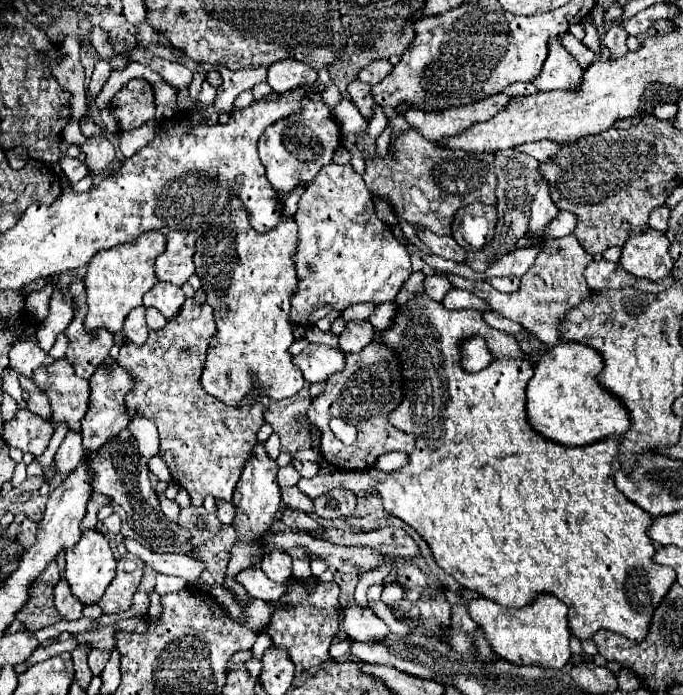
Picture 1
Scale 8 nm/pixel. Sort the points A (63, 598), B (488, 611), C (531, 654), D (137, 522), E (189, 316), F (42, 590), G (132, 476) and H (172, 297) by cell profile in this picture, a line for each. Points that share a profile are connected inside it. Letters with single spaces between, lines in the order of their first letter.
A
B C
D G
E
F
H

